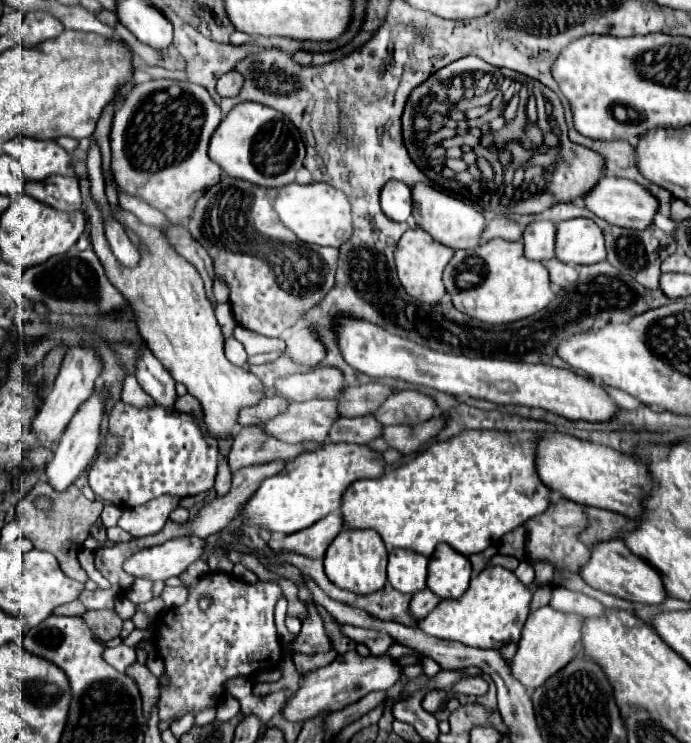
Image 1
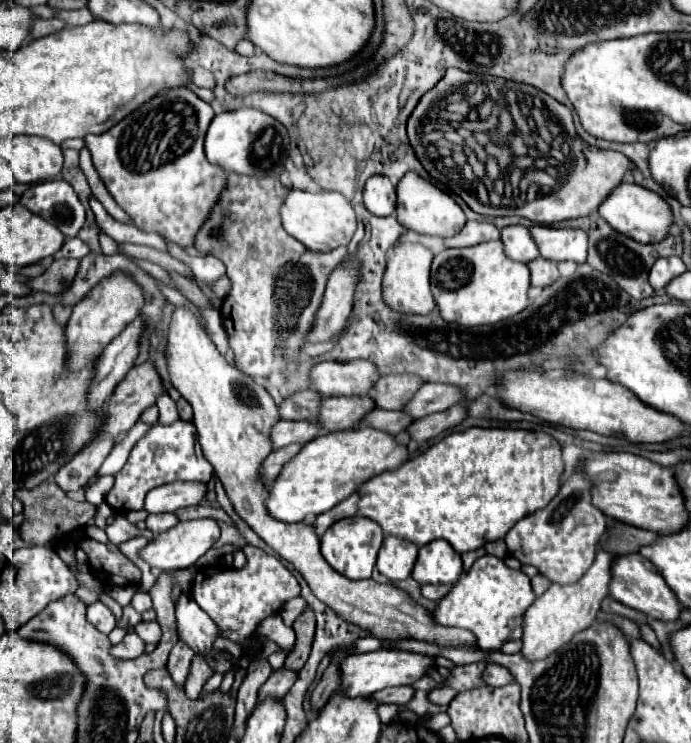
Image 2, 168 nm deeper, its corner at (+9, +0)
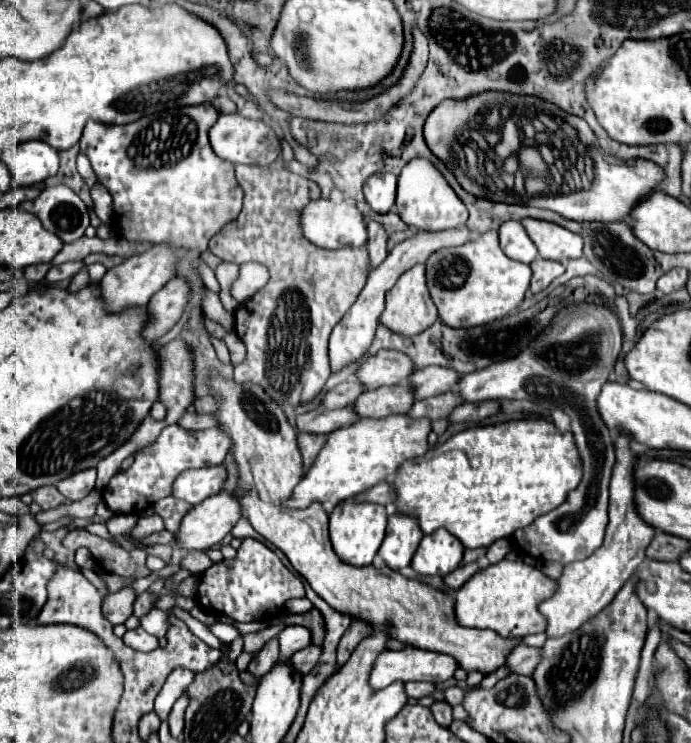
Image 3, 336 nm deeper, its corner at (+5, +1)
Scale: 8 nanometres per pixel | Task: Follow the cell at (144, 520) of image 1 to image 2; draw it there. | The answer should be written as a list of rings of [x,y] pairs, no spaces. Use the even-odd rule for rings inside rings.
[[[175,481],[161,487],[155,487],[145,497],[145,511],[165,513],[177,511],[179,507],[199,505],[207,493],[207,485],[199,481]]]

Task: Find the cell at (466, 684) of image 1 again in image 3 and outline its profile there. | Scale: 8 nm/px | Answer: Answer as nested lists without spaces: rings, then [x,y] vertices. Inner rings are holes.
[[[517,646],[515,650],[511,650],[511,654],[507,656],[505,666],[509,668],[511,674],[523,674],[523,676],[531,676],[533,668],[537,666],[541,658],[539,648],[531,648],[531,646]]]

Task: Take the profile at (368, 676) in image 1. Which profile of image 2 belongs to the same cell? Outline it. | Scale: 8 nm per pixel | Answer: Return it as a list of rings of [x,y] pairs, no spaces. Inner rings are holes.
[[[379,649],[373,653],[357,653],[349,655],[341,663],[341,687],[347,689],[349,697],[367,697],[375,691],[395,685],[411,685],[427,675],[427,669],[435,665],[435,657],[413,653],[405,649]]]

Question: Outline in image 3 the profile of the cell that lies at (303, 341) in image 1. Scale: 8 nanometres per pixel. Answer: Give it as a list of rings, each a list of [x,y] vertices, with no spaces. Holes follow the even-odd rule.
[[[369,222],[367,224],[367,234],[369,234],[369,238],[367,238],[365,250],[369,252],[369,260],[371,260],[369,262],[369,270],[373,270],[387,256],[387,234],[377,222]]]

